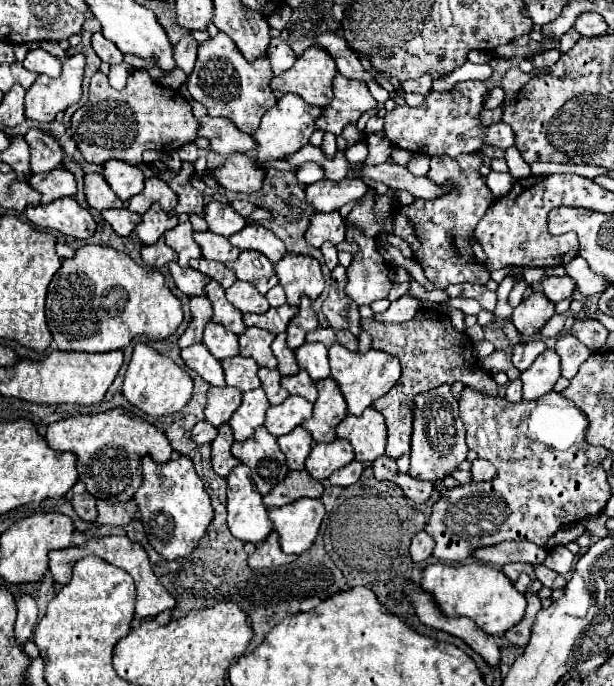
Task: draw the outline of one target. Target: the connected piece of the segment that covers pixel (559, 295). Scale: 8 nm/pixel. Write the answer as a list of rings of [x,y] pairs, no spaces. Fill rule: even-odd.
[[[553,275],[553,277],[543,279],[543,293],[553,303],[569,299],[573,295],[573,291],[575,291],[575,281],[569,275],[563,275],[563,277]]]

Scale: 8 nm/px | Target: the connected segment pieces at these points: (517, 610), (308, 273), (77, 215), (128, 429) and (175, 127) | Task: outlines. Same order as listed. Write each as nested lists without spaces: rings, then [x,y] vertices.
[[[465,563],[465,565],[427,565],[421,577],[421,589],[427,591],[437,607],[447,617],[469,617],[477,623],[479,629],[493,637],[505,635],[507,629],[517,625],[525,613],[525,597],[519,593],[513,583],[495,567],[481,563]]]
[[[285,255],[275,265],[275,271],[287,293],[287,303],[295,307],[299,305],[301,295],[307,295],[311,301],[315,301],[325,287],[321,265],[313,257]]]
[[[61,197],[49,205],[27,207],[25,215],[39,227],[53,229],[75,239],[89,239],[97,227],[91,211],[81,207],[73,197]]]
[[[121,407],[97,415],[69,417],[51,423],[45,441],[57,451],[73,453],[77,457],[79,481],[85,483],[85,489],[89,489],[95,499],[103,499],[111,505],[133,499],[135,491],[141,487],[143,481],[141,459],[145,455],[157,459],[157,463],[165,463],[171,459],[173,453],[163,431],[159,431],[145,419],[127,413]]]
[[[135,69],[129,73],[127,77],[127,85],[121,91],[115,91],[109,81],[107,75],[103,75],[101,71],[97,71],[91,77],[91,87],[89,87],[89,101],[77,109],[71,117],[71,137],[77,141],[77,147],[83,155],[83,159],[87,163],[97,163],[103,165],[109,159],[121,159],[127,161],[131,165],[141,165],[143,159],[143,151],[147,149],[157,149],[157,151],[177,151],[187,143],[193,143],[197,139],[197,119],[191,113],[191,105],[187,103],[187,99],[171,89],[165,87],[157,81],[151,81],[149,73],[145,69]]]

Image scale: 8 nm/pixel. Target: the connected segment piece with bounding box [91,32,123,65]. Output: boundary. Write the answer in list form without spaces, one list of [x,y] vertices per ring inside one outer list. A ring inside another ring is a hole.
[[[101,32],[93,33],[93,39],[95,39],[95,43],[91,43],[91,47],[101,57],[101,61],[105,61],[109,65],[117,65],[123,61],[123,53],[117,49],[117,45],[113,41],[105,39]],[[97,47],[101,47],[101,49],[97,49]]]

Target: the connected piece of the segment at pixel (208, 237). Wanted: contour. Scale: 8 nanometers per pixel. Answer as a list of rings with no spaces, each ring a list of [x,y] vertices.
[[[205,231],[205,233],[193,233],[193,239],[197,241],[197,245],[201,247],[203,251],[203,257],[205,259],[211,259],[211,261],[219,261],[219,263],[229,263],[229,261],[235,261],[239,257],[239,249],[233,247],[229,243],[229,239],[221,237],[221,235],[215,235],[211,231]]]

